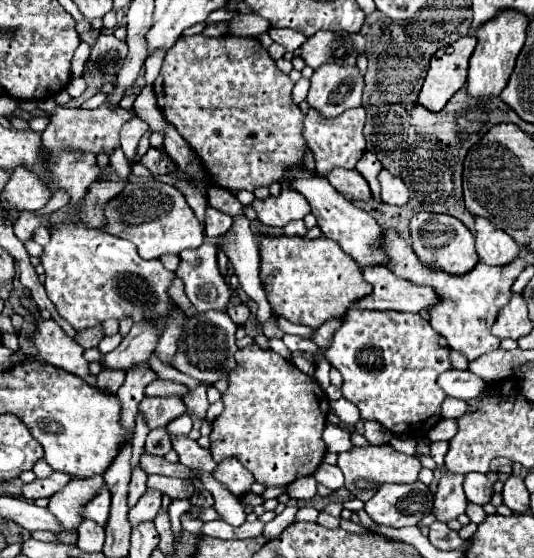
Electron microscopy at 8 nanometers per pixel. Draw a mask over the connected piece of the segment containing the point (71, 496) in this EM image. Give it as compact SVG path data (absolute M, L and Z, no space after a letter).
M100 475L70 481L62 491L50 497L48 509L60 519L60 523L64 523L64 527L76 529L76 523L82 519L80 507L84 507L84 503L88 503L100 487L104 487L104 479Z

